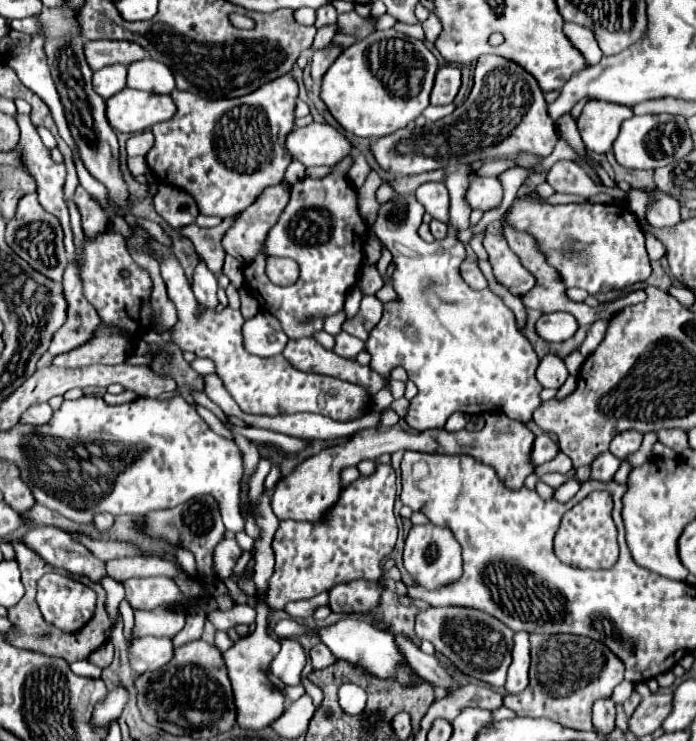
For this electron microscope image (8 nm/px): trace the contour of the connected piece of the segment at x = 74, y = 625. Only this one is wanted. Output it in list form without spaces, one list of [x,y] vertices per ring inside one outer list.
[[[50,572],[38,582],[36,602],[50,624],[76,632],[92,618],[96,592],[70,576]]]

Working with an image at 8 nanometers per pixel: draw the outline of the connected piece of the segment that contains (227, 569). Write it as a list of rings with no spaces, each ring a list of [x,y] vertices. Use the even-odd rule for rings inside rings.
[[[224,538],[216,550],[214,550],[214,568],[216,568],[216,574],[220,580],[228,580],[230,578],[230,572],[232,572],[232,566],[236,562],[236,558],[240,556],[242,548],[236,544],[236,540],[228,540]]]

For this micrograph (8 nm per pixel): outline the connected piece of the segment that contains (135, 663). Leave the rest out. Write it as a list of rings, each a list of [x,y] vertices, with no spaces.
[[[156,636],[134,638],[128,644],[128,658],[136,674],[158,670],[160,666],[168,664],[172,658],[172,640]]]

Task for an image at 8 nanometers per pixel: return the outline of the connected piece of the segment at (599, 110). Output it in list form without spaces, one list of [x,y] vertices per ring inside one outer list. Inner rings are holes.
[[[592,100],[584,106],[576,124],[586,148],[594,154],[606,154],[618,136],[620,124],[630,116],[632,110],[628,106]]]

